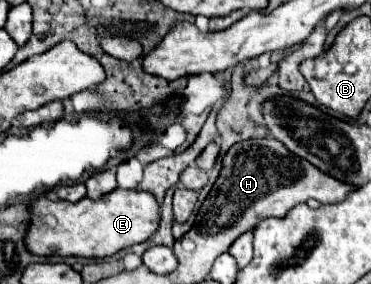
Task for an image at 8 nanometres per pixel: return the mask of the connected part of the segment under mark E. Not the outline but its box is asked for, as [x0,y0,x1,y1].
[25,189,159,257]

